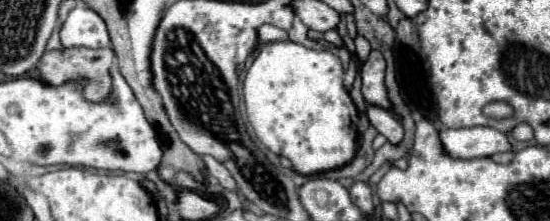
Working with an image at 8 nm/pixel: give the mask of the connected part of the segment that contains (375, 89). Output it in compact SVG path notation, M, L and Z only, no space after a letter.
M371 51L363 69L361 69L361 93L365 97L365 101L369 105L381 107L385 111L389 111L397 121L401 121L401 117L393 111L393 103L389 99L387 93L387 85L385 85L385 59L379 51Z

